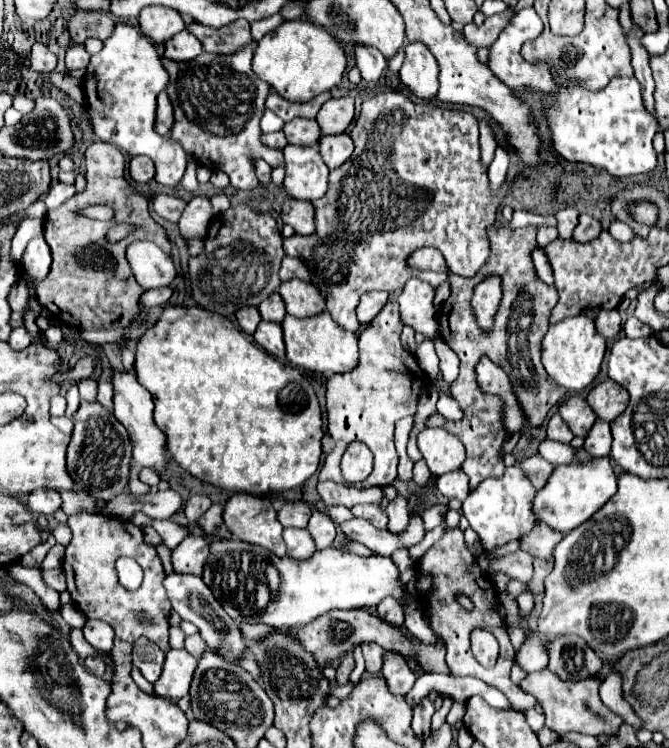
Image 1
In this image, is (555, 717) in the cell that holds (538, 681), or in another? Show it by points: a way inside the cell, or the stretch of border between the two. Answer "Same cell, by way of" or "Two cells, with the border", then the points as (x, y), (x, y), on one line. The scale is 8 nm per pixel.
Same cell, by way of (557, 714)

